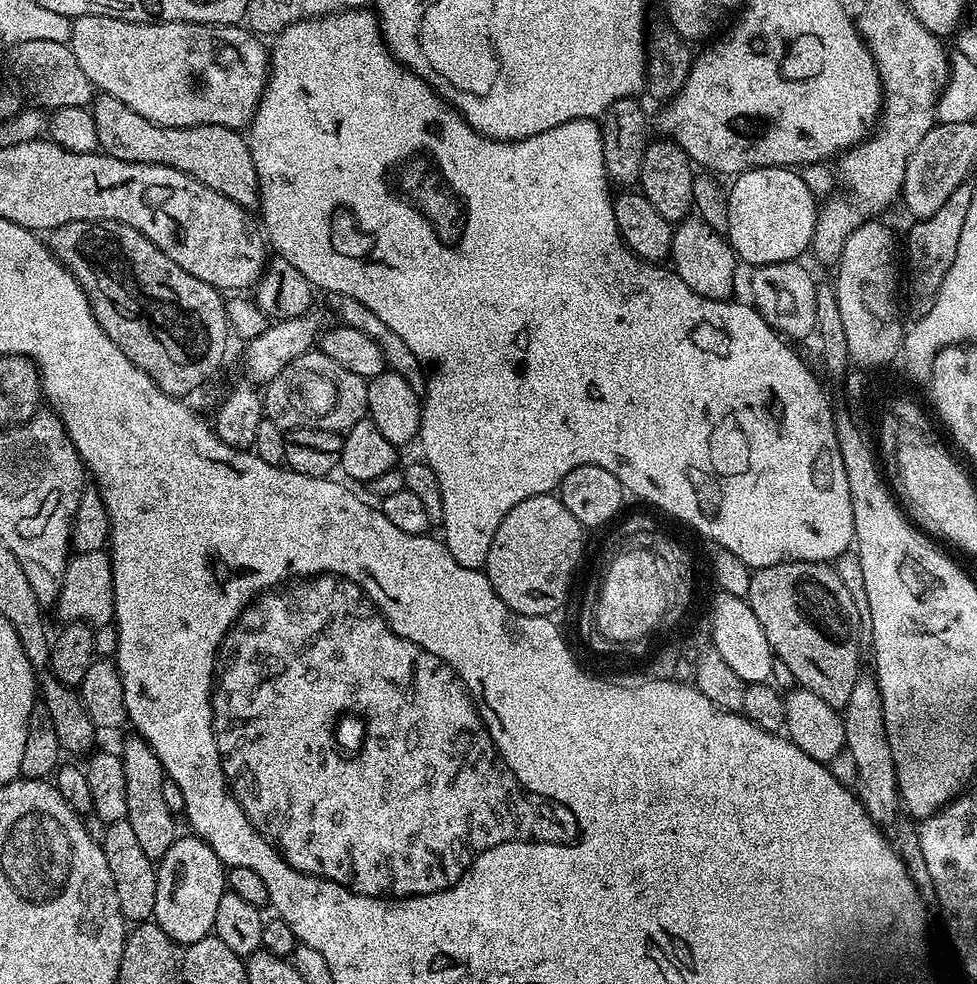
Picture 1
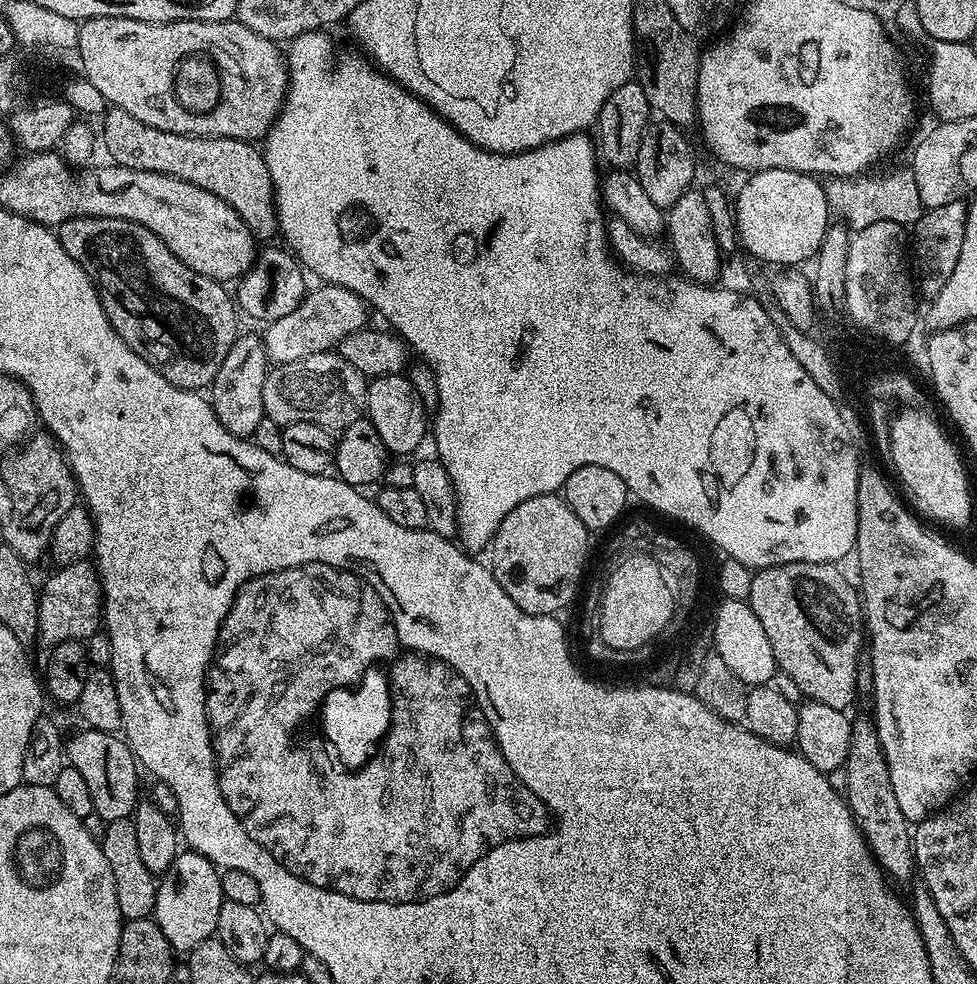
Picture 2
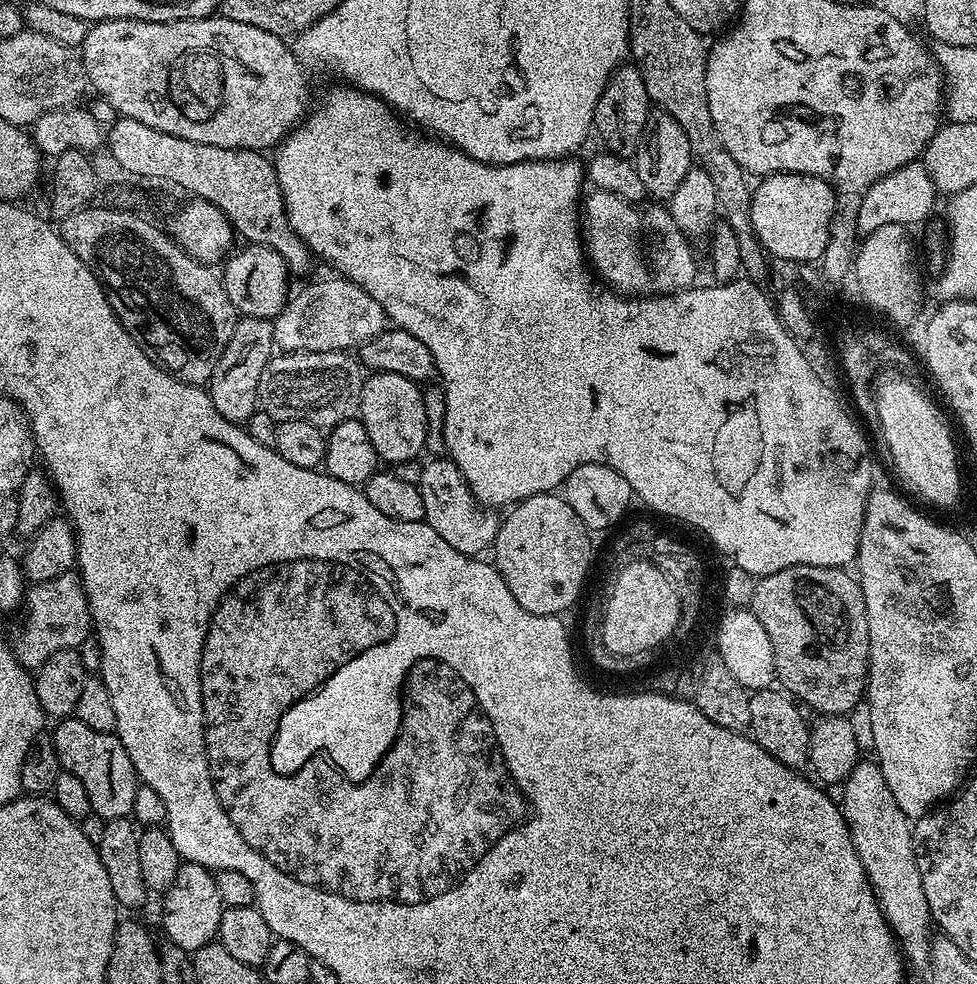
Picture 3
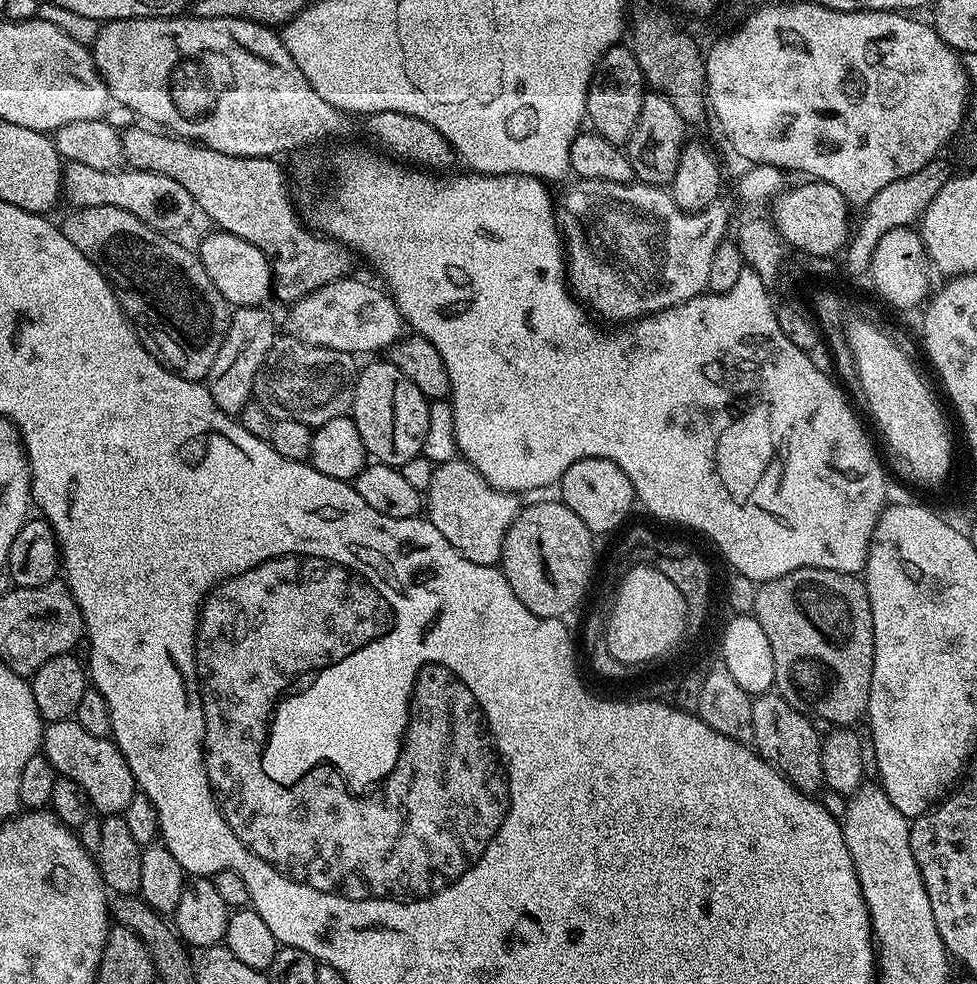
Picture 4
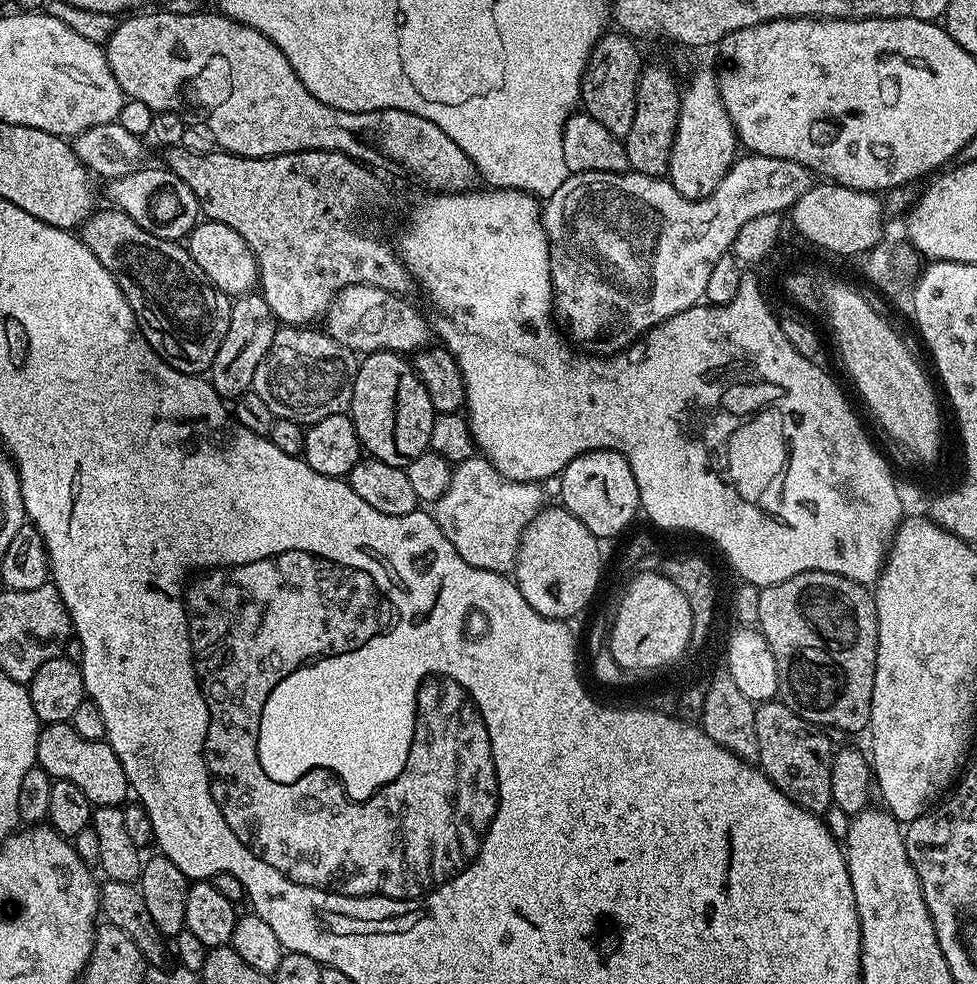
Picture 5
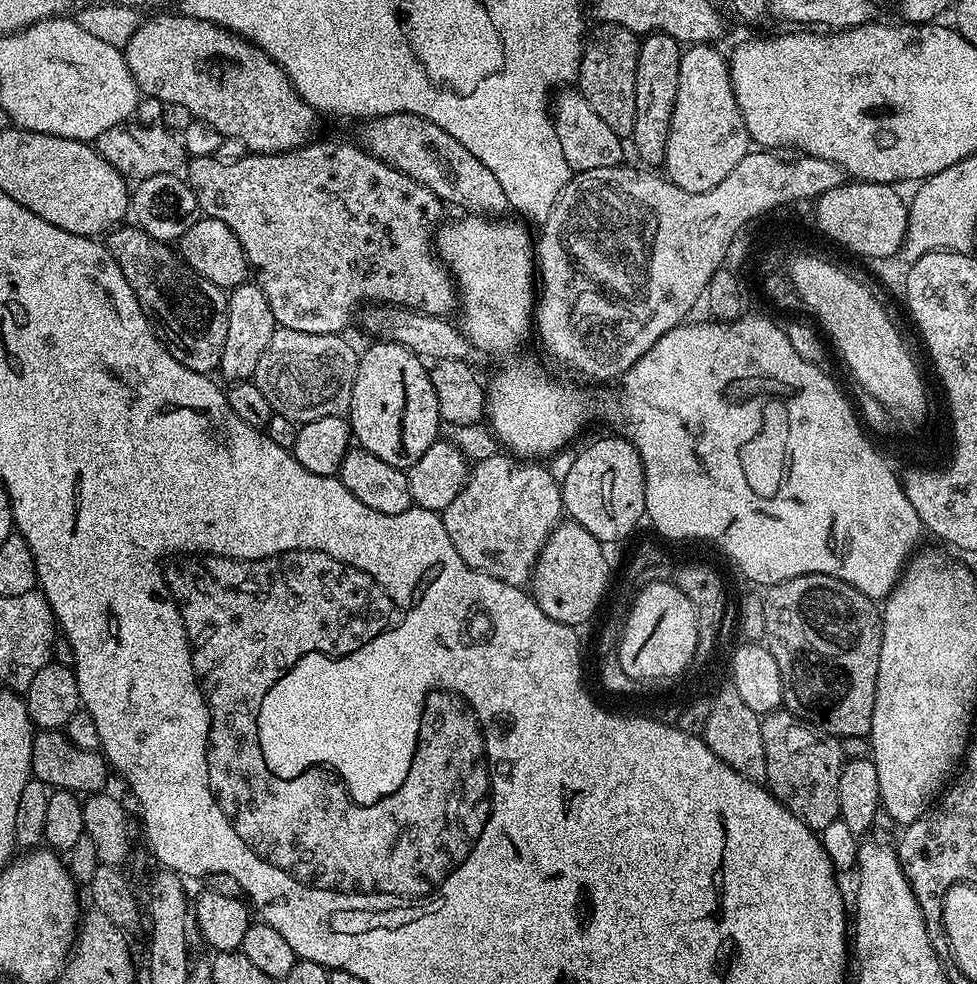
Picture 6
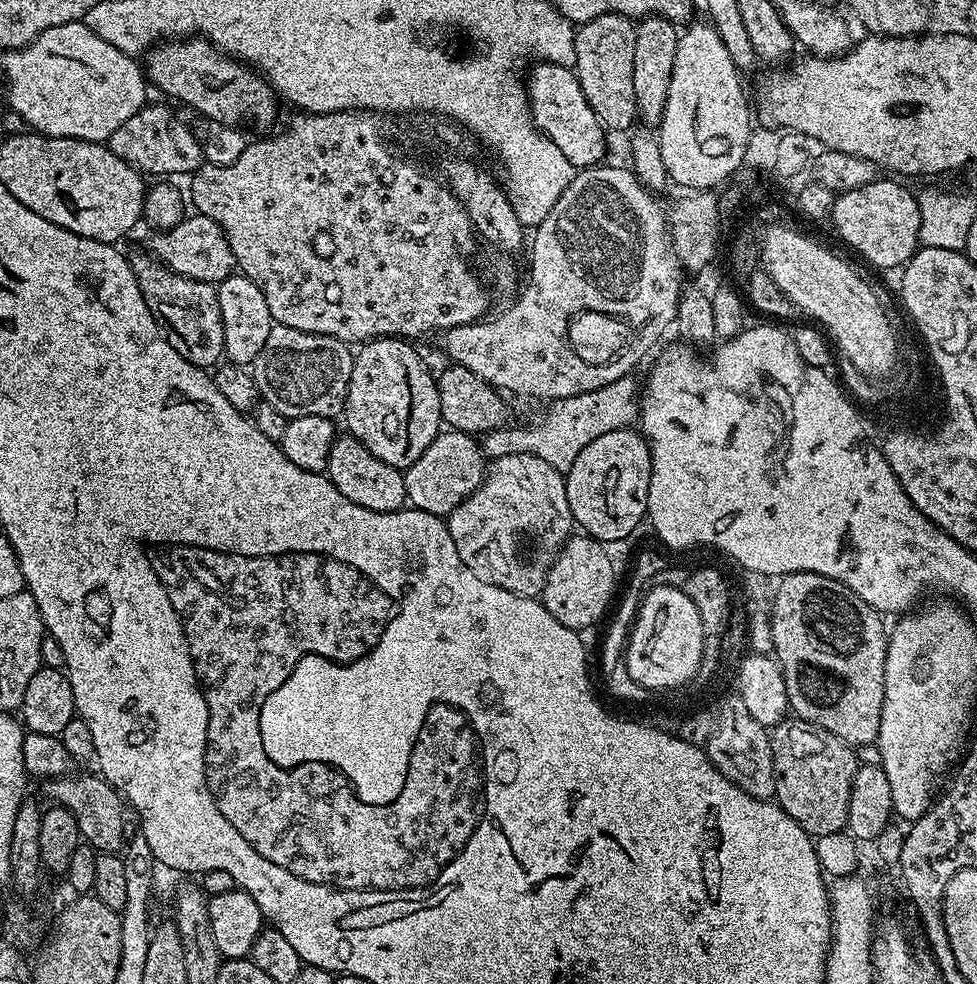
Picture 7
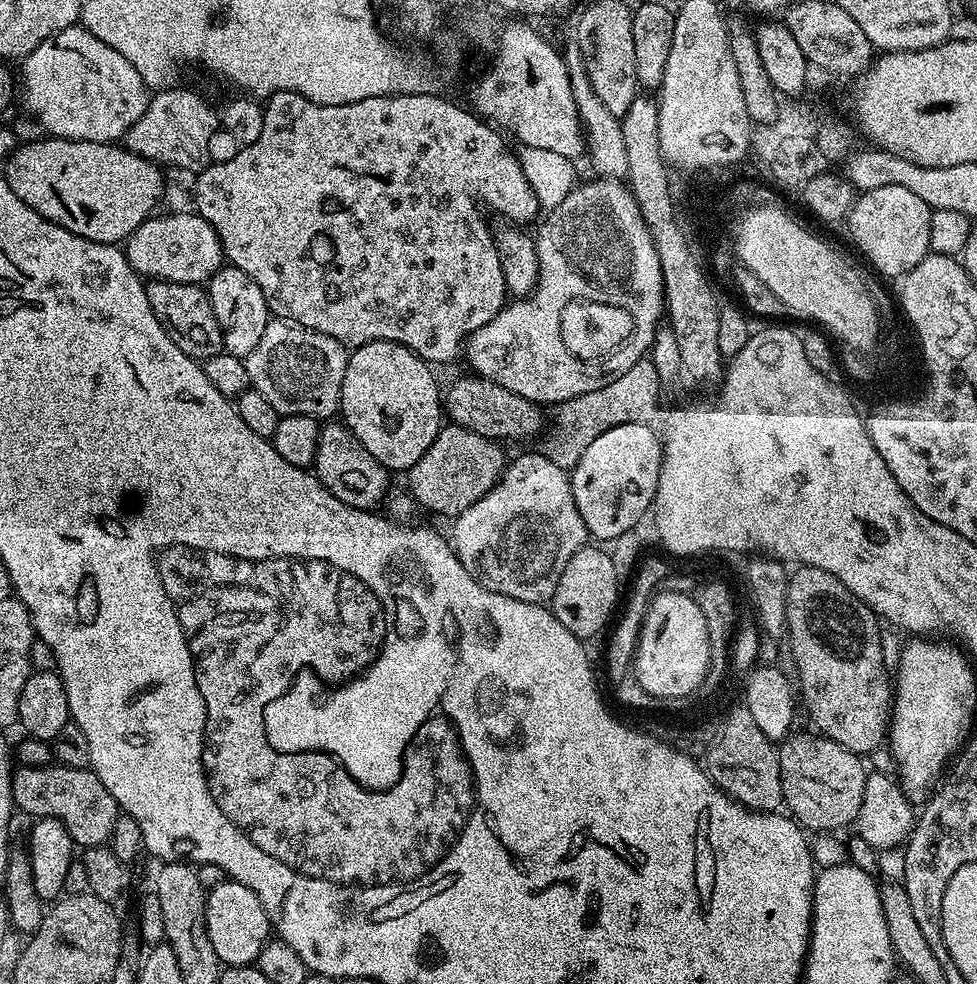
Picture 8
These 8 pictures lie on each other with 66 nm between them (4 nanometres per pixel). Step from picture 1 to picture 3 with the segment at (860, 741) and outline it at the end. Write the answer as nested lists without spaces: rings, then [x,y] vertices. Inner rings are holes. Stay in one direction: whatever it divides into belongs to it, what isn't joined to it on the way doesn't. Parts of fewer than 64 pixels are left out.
[[[861,759],[844,779],[842,791],[842,811],[848,833],[858,850],[858,858],[872,884],[876,901],[896,936],[896,943],[909,965],[927,965],[934,935],[931,928],[933,918],[922,890],[922,874],[918,874],[912,841],[913,821],[902,814],[902,806],[894,802],[894,794],[890,794],[890,786],[886,786],[886,778],[882,778],[882,770],[875,759]]]

